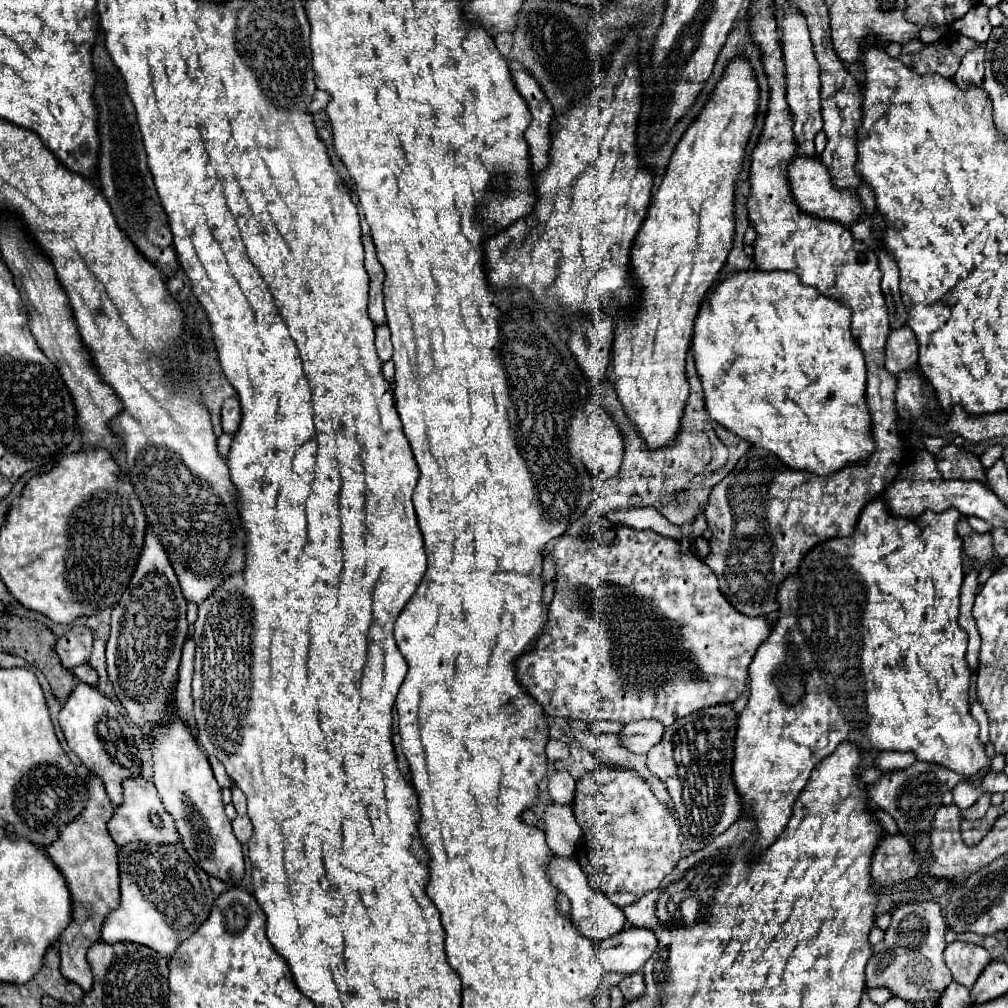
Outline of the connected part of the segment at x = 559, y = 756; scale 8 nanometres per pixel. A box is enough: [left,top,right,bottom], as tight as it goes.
[546,740,568,762]

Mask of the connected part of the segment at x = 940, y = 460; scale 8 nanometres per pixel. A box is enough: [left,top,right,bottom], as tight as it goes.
[936,446,986,484]

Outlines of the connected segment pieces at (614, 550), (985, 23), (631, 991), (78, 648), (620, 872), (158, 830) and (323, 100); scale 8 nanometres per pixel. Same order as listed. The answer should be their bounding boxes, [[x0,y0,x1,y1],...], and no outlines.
[[514,526,770,724],[954,4,990,42],[618,972,644,1000],[54,626,94,670],[572,768,682,908],[108,778,180,844],[308,90,330,114]]

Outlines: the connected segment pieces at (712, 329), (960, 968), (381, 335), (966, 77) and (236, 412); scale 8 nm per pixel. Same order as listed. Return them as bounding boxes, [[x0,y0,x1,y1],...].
[[692,270,874,476],[944,942,990,988],[376,324,392,362],[954,48,984,88],[222,398,240,434]]

